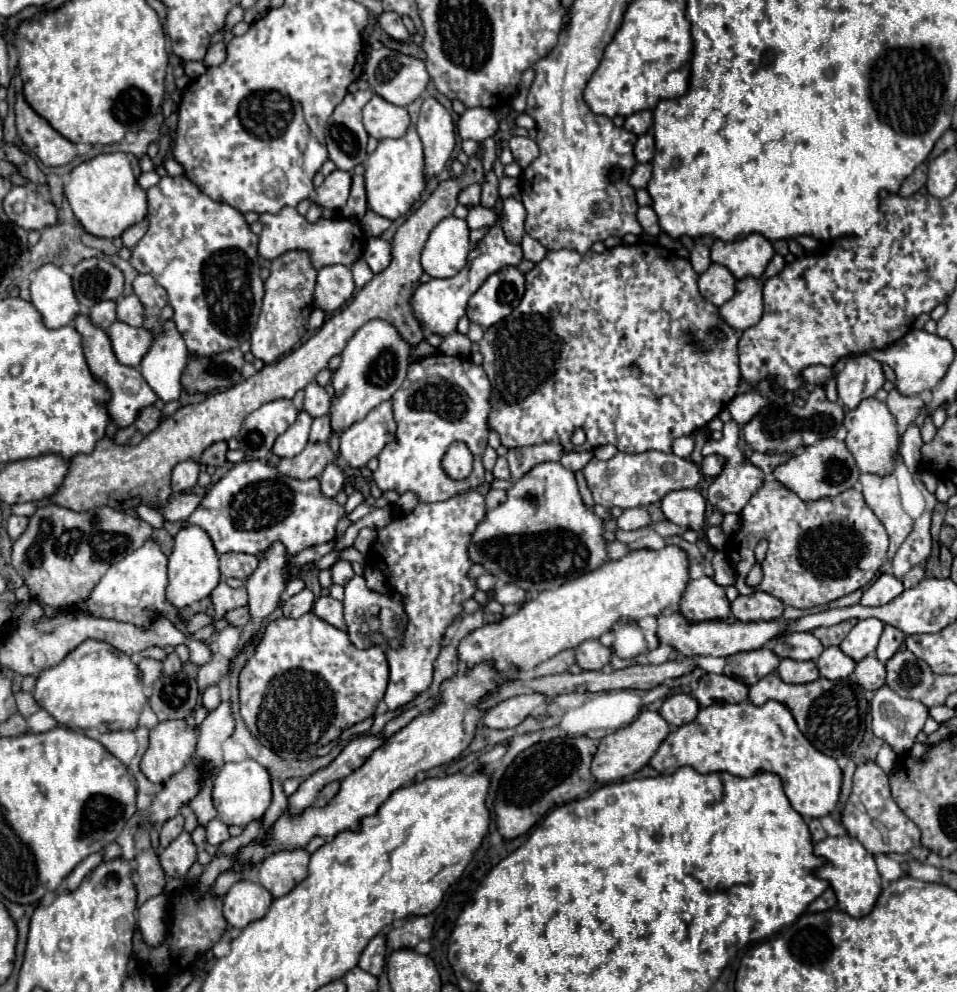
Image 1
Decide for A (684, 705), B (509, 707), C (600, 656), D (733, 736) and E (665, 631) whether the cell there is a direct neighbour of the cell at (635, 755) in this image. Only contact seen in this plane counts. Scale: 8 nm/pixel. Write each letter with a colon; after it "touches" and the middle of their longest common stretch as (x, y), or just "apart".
A: touches (665, 720)
B: apart
C: apart
D: touches (659, 746)
E: apart

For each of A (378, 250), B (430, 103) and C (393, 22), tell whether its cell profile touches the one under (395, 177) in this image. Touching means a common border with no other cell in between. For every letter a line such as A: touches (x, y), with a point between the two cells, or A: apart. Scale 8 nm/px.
A: apart
B: touches (422, 150)
C: apart

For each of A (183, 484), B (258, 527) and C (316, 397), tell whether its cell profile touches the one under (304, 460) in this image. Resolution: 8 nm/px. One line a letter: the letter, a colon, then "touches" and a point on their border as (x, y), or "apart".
A: apart
B: touches (291, 476)
C: apart

